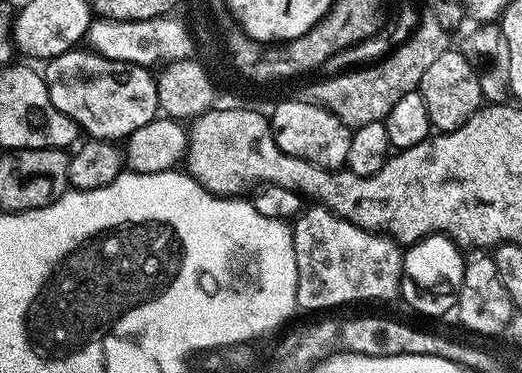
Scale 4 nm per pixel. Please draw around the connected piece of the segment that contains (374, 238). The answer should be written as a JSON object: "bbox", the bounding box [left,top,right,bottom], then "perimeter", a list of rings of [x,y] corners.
{"bbox":[291,206,404,314],"perimeter":[[[308,206],[291,225],[294,258],[298,262],[297,309],[316,314],[319,308],[336,308],[355,300],[392,300],[400,296],[400,279],[404,276],[404,252],[391,236],[368,232],[346,222],[323,206]]]}

